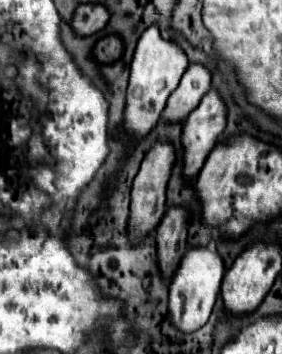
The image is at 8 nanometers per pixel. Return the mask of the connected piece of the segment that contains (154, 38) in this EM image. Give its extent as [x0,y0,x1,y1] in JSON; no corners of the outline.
[124,24,188,138]

